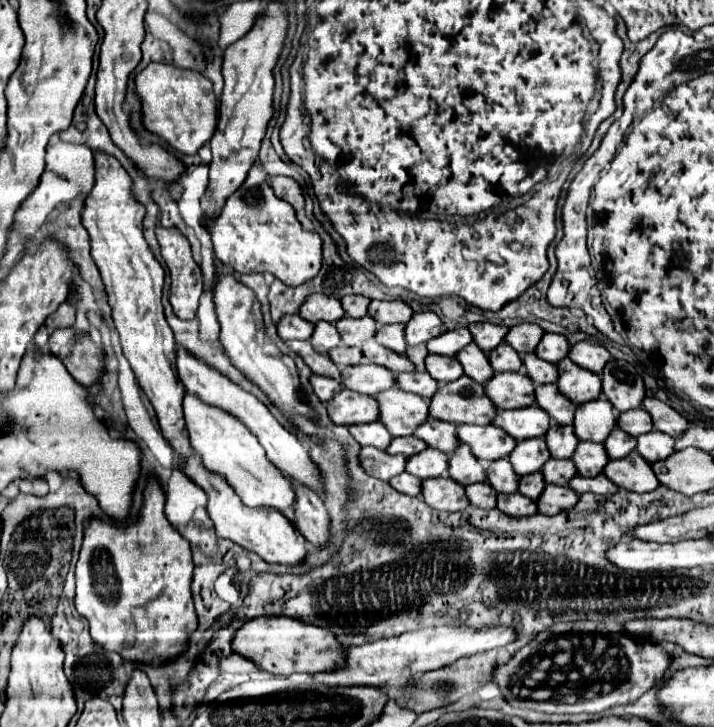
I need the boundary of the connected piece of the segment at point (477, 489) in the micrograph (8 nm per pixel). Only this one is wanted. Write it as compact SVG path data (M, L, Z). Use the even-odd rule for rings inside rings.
M487 482L467 486L467 496L471 504L479 508L497 508L497 492L493 492L493 488L489 488Z

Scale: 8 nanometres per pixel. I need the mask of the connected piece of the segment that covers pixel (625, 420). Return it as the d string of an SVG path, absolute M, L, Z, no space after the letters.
M635 408L635 410L619 414L617 426L621 430L625 430L627 434L631 434L631 436L637 438L637 436L647 434L647 432L653 430L653 420L651 420L649 412L645 412L645 408Z

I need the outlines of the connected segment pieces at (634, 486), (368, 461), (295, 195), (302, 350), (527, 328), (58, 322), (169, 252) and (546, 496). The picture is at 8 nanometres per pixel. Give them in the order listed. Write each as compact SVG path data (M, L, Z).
M631 452L621 460L611 460L605 466L603 474L619 488L631 492L653 492L661 486L651 464L645 458L641 458L639 452Z
M367 446L361 450L359 454L361 466L369 476L375 476L379 480L391 480L393 476L399 476L401 472L405 472L405 464L407 458L397 454L391 456L385 450L377 450L373 446Z
M273 176L269 184L271 184L273 192L275 192L281 200L289 202L295 210L301 210L301 208L305 206L303 194L301 194L301 186L297 184L297 180L287 178L287 176Z
M289 340L285 342L289 350L297 352L305 364L313 370L313 374L321 374L321 376L329 376L329 378L341 378L341 370L333 364L333 360L329 360L327 354L317 352L309 342L301 342L301 340Z
M523 322L523 324L517 324L509 330L509 334L505 336L505 342L511 344L521 356L525 356L529 352L535 352L543 334L545 334L545 330L541 326Z
M65 302L57 308L57 312L53 312L53 316L49 316L49 326L55 330L55 328L67 328L67 326L73 326L75 324L75 308Z
M159 224L155 234L157 234L159 246L161 246L161 256L163 256L167 268L171 272L171 296L169 296L169 302L173 306L173 312L181 320L191 320L191 318L195 318L195 312L199 308L199 298L201 298L201 292L203 292L201 268L193 260L191 244L189 244L189 240L177 228L165 228L165 226Z
M547 484L545 492L541 494L541 500L537 500L537 504L539 504L541 514L553 516L567 508L573 508L573 504L577 504L577 500L579 500L579 494L573 492L573 488L569 488L569 486L557 488L555 484Z

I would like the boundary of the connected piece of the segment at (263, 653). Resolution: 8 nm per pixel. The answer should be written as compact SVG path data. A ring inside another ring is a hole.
M289 616L253 618L245 622L233 638L233 650L237 654L253 660L263 670L281 676L333 672L333 668L341 664L341 656L345 656L345 650L335 650L337 644L339 642L331 630L315 624L305 624Z

